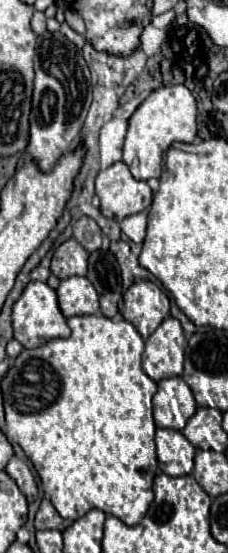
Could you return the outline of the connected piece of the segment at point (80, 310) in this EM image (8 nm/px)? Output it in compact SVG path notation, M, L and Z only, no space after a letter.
M87 277L63 279L57 289L57 297L65 317L93 315L99 311L99 295Z

